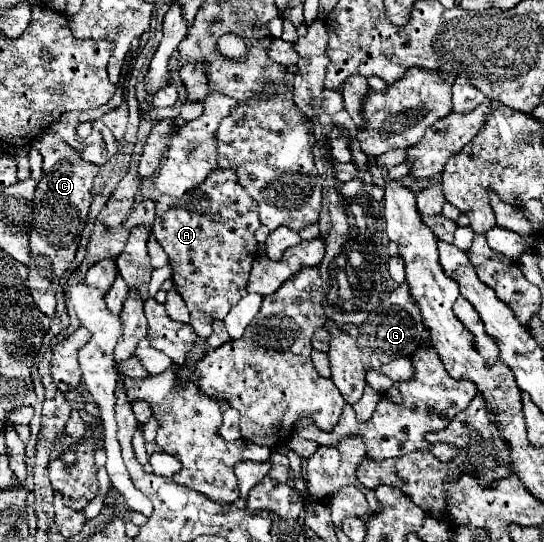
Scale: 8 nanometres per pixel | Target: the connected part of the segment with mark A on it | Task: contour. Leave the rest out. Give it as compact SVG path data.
M215 168L205 182L189 190L183 198L161 196L155 206L153 236L171 260L175 290L191 312L201 310L211 318L223 320L247 294L251 262L257 256L257 202L239 184L235 170Z

